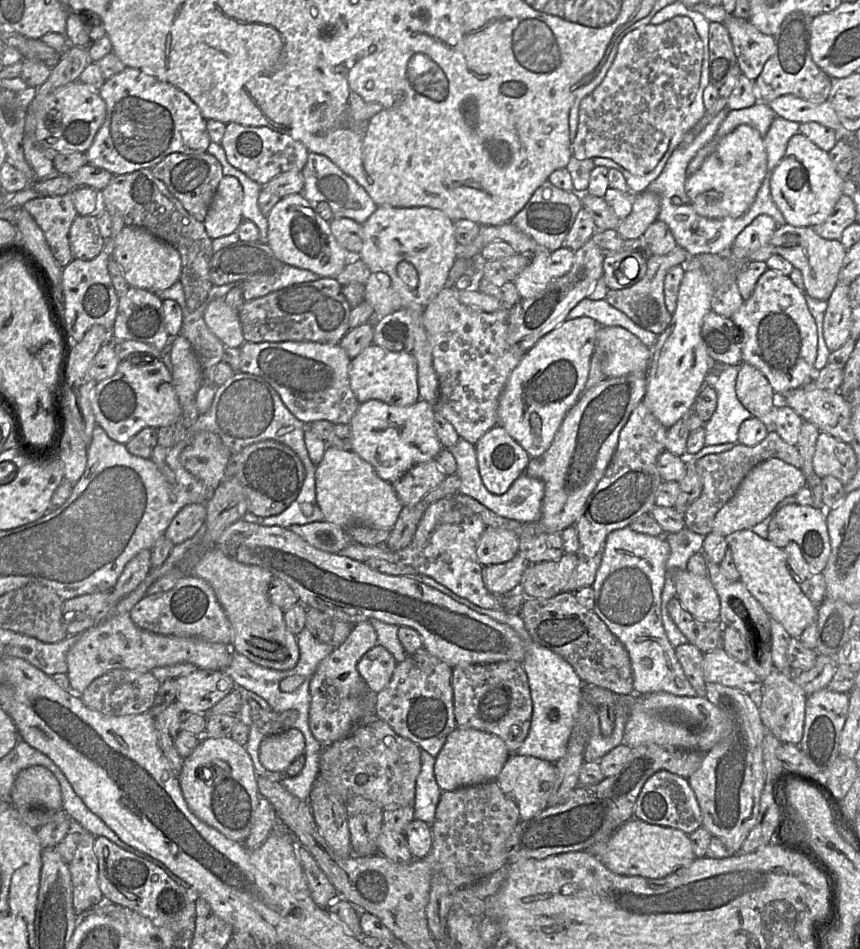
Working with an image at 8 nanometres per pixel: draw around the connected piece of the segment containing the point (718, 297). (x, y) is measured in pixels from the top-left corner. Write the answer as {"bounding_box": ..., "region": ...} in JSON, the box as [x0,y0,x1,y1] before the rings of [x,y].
{"bounding_box":[684,253,743,318],"region":[[[713,253],[691,257],[684,263],[686,269],[701,269],[710,279],[713,287],[711,310],[730,318],[743,304],[737,285],[737,265],[727,256]]]}

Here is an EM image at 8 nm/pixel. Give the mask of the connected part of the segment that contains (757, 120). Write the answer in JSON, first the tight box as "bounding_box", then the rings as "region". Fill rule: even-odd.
{"bounding_box":[714,102,777,142],"region":[[[758,102],[749,108],[729,111],[719,126],[714,139],[718,142],[719,139],[743,124],[756,129],[764,138],[776,117],[777,114],[764,102]]]}

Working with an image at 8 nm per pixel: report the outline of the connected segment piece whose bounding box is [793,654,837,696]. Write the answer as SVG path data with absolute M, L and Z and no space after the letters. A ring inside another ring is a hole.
M818 654L815 665L807 671L793 672L793 679L809 696L827 687L835 674L836 668L835 657Z

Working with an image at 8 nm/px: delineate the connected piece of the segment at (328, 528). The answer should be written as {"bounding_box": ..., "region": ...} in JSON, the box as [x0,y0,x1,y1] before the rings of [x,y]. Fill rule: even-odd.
{"bounding_box":[288,521,351,554],"region":[[[327,521],[294,524],[288,529],[313,547],[328,553],[338,554],[351,542],[348,529]]]}

